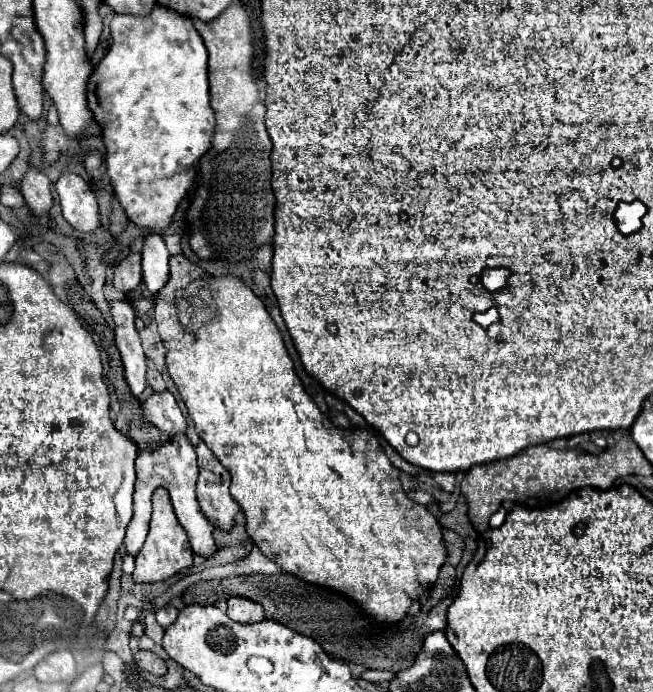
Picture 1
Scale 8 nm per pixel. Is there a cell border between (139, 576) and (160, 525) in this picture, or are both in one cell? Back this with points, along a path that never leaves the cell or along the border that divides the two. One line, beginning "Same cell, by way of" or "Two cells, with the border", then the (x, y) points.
Same cell, by way of (145, 575), (151, 546)

